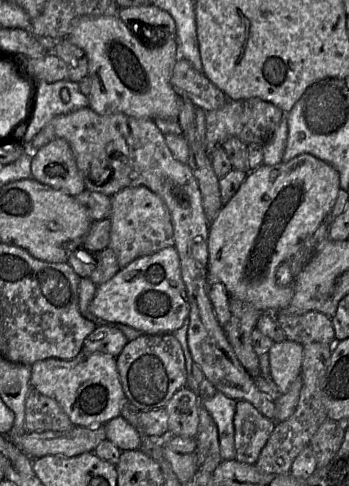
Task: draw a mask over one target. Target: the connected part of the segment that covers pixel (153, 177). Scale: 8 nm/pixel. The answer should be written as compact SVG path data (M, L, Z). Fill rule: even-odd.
M86 107L86 108L81 108L78 110L75 110L73 112L67 113L67 114L63 114L63 115L59 115L54 117L48 124L46 124L32 139L32 141L30 143L25 143L24 147L24 154L28 154L30 155L32 158L34 156L34 154L40 149L42 148L44 145L46 145L47 143L49 143L51 140L55 139L55 138L62 138L64 140L66 140L68 142L68 144L70 145L75 160L76 160L76 164L77 167L80 171L80 174L83 178L84 184L85 184L85 190L89 190L92 192L99 192L102 194L105 194L107 196L113 196L116 193L118 193L119 191L123 190L124 188L129 188L129 187L135 187L135 186L145 186L148 189L150 189L152 192L154 192L155 194L157 194L165 203L170 216L171 216L171 222L172 222L172 227L173 227L173 232L174 232L174 245L173 247L177 250L178 255L179 255L179 259L180 259L180 269L181 269L181 277L183 280L183 283L185 285L185 290L186 290L186 297L189 303L189 325L188 325L188 330L187 330L187 344L188 344L188 348L190 351L190 354L192 356L192 360L195 364L197 364L203 374L204 377L210 381L216 388L216 390L218 392L223 393L224 395L226 395L228 398L230 399L234 399L236 401L242 400L242 401L247 401L250 404L252 404L262 415L264 415L266 418L273 420L275 422L275 405L274 405L274 401L272 401L269 397L267 397L265 394L263 394L255 385L254 383L254 379L253 377L251 377L247 371L243 368L243 366L240 364L239 360L237 359L236 355L233 352L233 349L225 335L224 329L221 327L221 325L219 324L214 309L213 309L213 305L211 303L211 300L209 299L208 293L207 293L207 284L206 284L206 278L207 278L207 264L208 264L208 235L209 235L209 222L205 216L204 210L203 210L203 205L202 205L202 198L201 198L201 192L199 189L199 185L198 182L195 178L195 176L192 173L192 170L190 169L190 167L187 164L181 163L178 160L176 160L170 149L168 148L166 142L165 142L165 136L164 134L161 132L161 130L157 127L157 125L155 124L155 122L151 119L141 119L141 118L135 118L135 117L131 117L131 116L127 116L123 113L113 113L113 114L107 114L107 115L99 115L96 112L94 112L90 107ZM111 152L115 152L115 154L111 157L109 157L108 154L110 154ZM92 165L99 165L101 167L108 167L111 170L111 178L104 184L96 184L95 182L93 182L90 178L90 171L91 171L91 166Z

